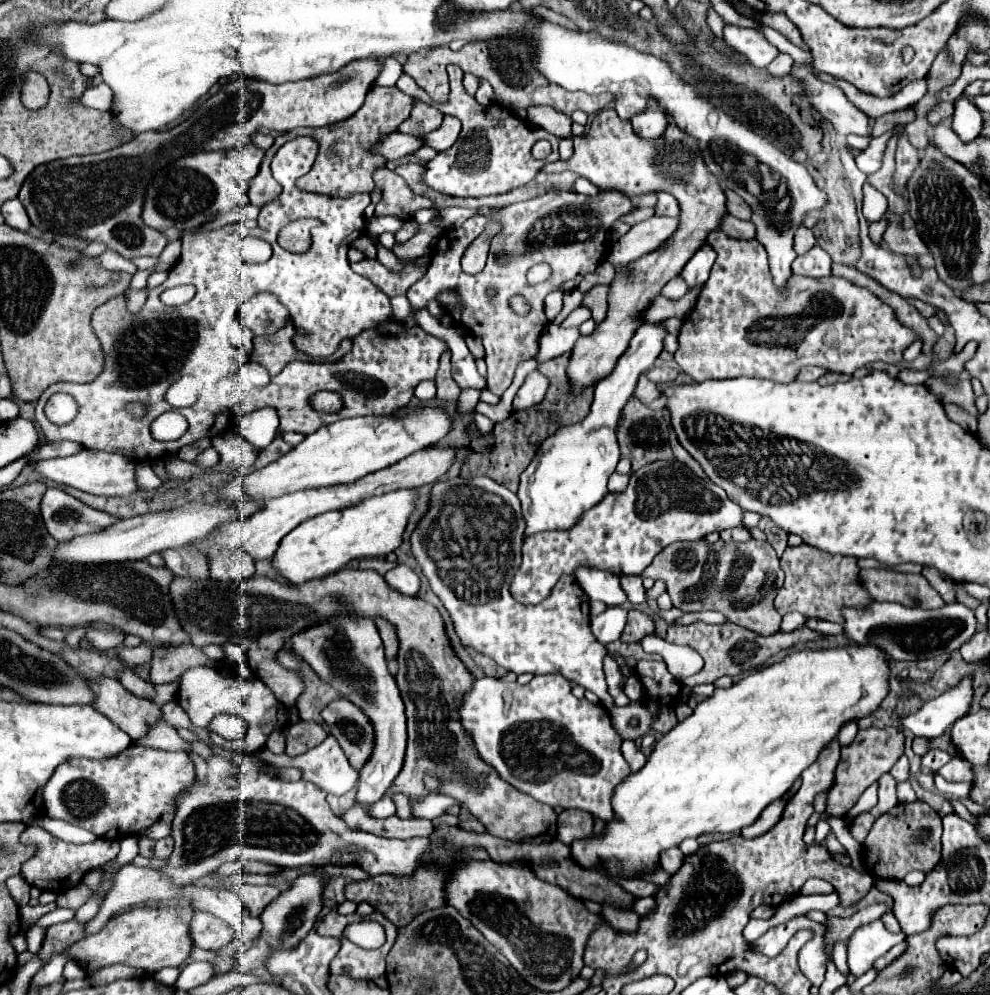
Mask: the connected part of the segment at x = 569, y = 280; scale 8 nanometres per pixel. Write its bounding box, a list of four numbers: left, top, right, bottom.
[407,191,631,397]

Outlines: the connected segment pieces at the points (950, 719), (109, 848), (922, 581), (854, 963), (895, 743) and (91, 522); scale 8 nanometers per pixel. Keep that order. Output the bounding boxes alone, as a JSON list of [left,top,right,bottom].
[[903,679,971,737],[21,825,119,893],[861,569,943,609],[849,919,903,975],[827,729,903,817],[41,487,117,541]]

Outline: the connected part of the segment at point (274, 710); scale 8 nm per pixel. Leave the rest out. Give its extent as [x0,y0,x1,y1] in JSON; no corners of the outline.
[177,663,285,753]

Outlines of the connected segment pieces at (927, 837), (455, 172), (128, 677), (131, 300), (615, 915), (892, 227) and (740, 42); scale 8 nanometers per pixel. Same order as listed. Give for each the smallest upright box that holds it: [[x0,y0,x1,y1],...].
[[865,801,941,881],[397,65,559,197],[119,667,153,699],[127,289,147,313],[602,904,640,932],[883,215,927,257],[723,25,777,67]]

